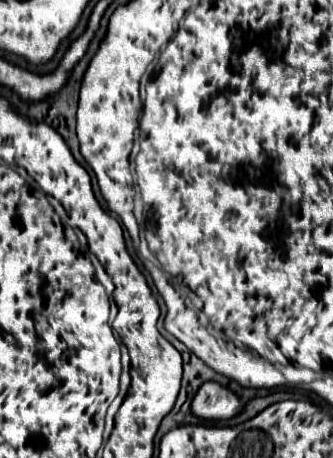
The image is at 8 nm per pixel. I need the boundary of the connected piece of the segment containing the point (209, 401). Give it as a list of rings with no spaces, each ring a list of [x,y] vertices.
[[[204,382],[192,400],[192,412],[204,420],[228,420],[240,410],[240,398],[216,382]]]

